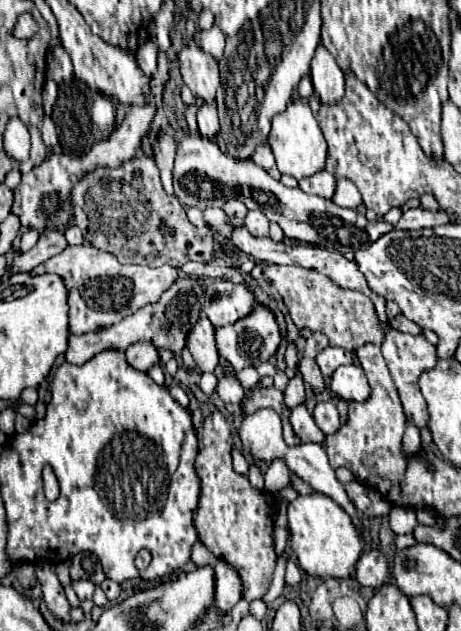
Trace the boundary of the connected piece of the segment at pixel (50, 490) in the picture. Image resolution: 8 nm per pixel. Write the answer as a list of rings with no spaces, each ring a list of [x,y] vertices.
[[[45,466],[42,472],[45,497],[49,501],[55,501],[59,497],[60,489],[57,478],[50,466]]]

